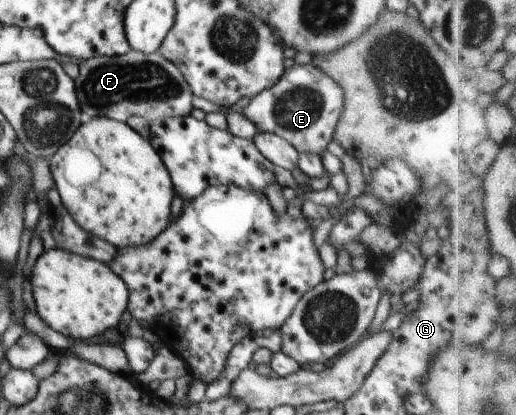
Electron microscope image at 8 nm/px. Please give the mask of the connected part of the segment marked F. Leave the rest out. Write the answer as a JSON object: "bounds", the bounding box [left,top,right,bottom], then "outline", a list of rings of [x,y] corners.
{"bounds":[73,50,193,122],"outline":[[[131,50],[124,55],[97,55],[79,66],[79,76],[73,79],[81,112],[89,118],[102,116],[127,122],[131,116],[141,116],[149,122],[162,118],[185,118],[192,109],[193,92],[181,70],[161,52],[145,54]]]}

